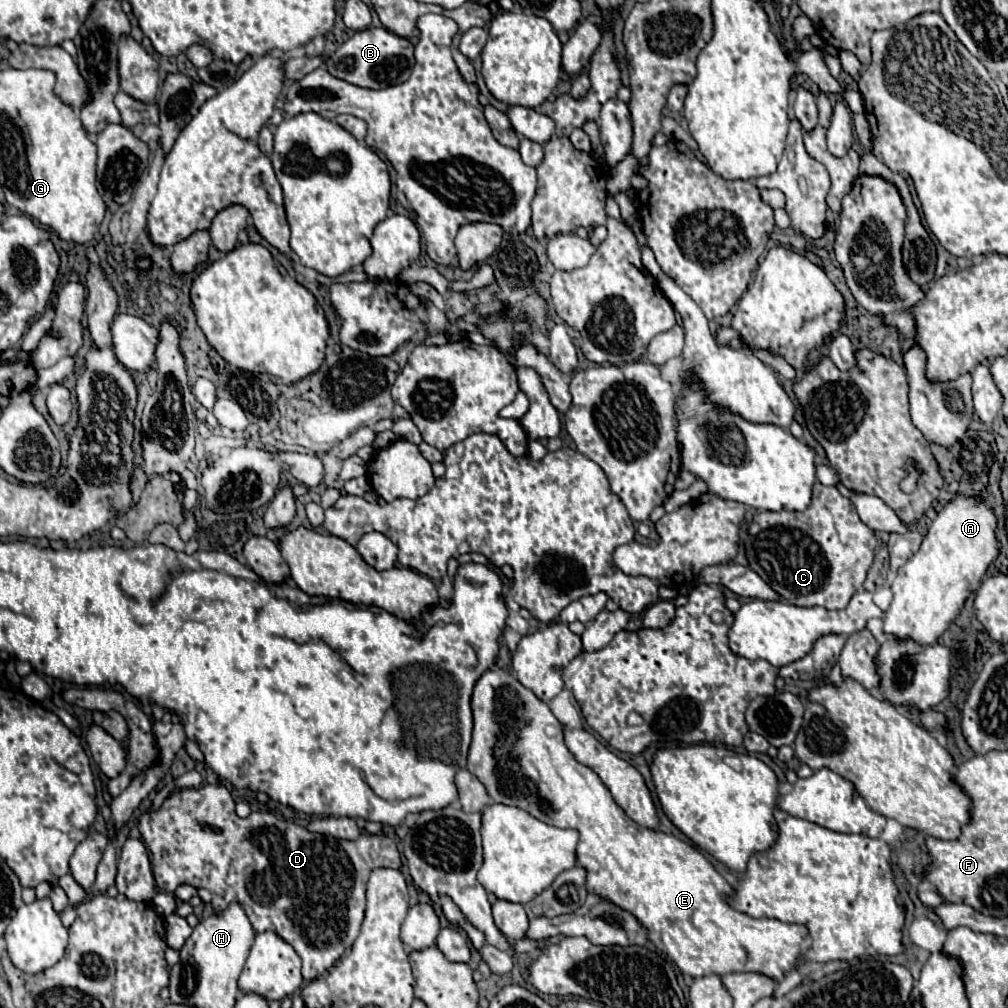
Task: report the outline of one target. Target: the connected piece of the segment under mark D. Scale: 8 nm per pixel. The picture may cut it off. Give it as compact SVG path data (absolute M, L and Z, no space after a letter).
M201 785L199 789L179 789L175 793L171 793L157 811L149 809L141 815L139 819L139 833L141 837L145 839L145 847L147 851L151 853L151 869L153 869L153 877L157 881L157 887L165 893L173 893L177 889L177 885L193 885L193 887L205 887L207 891L211 891L213 895L213 907L215 911L223 911L229 903L237 901L241 903L241 907L245 909L253 929L257 933L261 931L275 931L279 933L295 951L297 955L301 957L303 961L303 977L307 981L313 981L317 977L321 977L329 967L333 967L333 963L353 945L353 941L357 939L359 935L359 929L361 929L361 923L363 923L363 913L365 913L365 885L367 885L367 879L369 879L369 873L377 867L393 867L393 869L399 869L401 867L401 857L399 857L399 851L397 851L397 845L393 839L389 839L385 833L377 833L377 835L371 835L367 831L363 831L359 835L359 839L355 841L341 841L341 839L335 839L335 837L325 837L321 833L313 833L309 831L307 827L301 827L293 821L287 821L287 819L281 819L269 811L253 811L249 817L241 819L237 813L235 813L235 801L231 799L231 793L223 787L223 785Z

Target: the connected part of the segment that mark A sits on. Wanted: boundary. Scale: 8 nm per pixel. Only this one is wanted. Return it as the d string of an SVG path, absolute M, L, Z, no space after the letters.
M957 493L933 519L919 551L897 571L891 585L893 601L885 611L885 631L899 639L911 637L921 645L935 643L953 623L965 599L981 585L987 567L999 557L997 523L985 499Z

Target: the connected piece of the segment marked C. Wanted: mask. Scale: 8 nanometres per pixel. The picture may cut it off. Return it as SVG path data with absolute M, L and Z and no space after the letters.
M821 483L813 485L813 497L805 511L759 511L747 533L745 553L749 567L781 597L781 601L799 607L821 605L825 609L843 609L853 593L863 587L877 547L875 531L859 519L851 499L843 497L837 487L825 487Z

